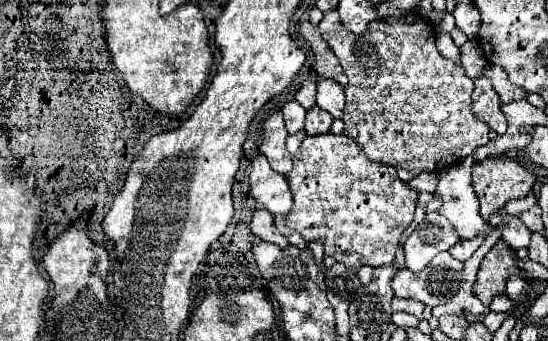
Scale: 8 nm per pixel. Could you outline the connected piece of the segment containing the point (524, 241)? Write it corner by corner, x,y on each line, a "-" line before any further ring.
504,210
492,214
492,220
494,220
494,218
496,218
494,226
500,224
500,222
504,224
502,238
504,238
514,250
518,250
518,248
528,248
528,242
530,242
532,232
530,232
518,218
514,218
514,216
506,216

